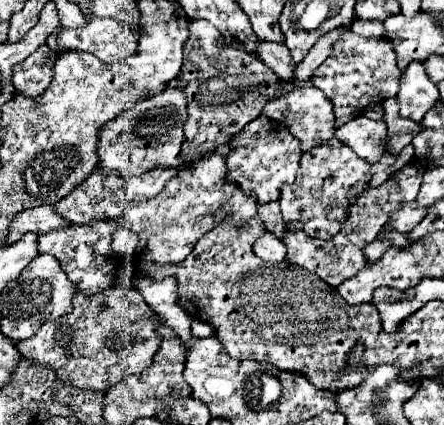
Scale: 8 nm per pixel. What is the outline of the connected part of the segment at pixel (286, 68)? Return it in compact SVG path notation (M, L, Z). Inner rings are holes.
M259 41L255 57L261 59L267 67L271 67L283 81L295 81L297 79L297 75L295 75L297 65L293 65L293 59L289 57L289 49L285 49L285 45Z

